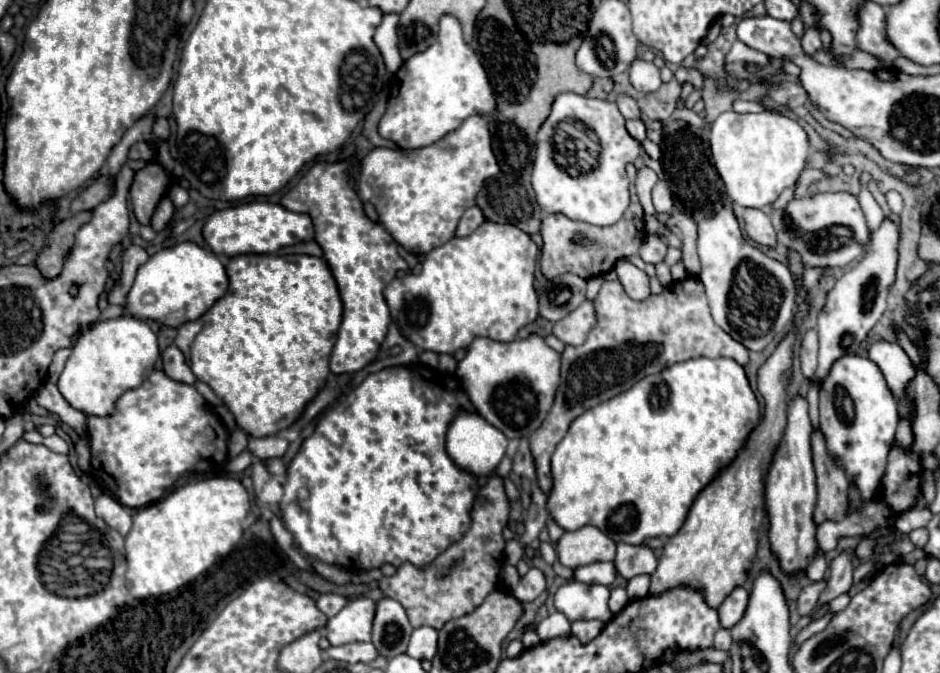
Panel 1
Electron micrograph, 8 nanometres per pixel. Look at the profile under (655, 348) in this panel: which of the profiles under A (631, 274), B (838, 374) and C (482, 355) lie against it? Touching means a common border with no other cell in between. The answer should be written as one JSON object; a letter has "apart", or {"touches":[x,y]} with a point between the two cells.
{"A":{"touches":[628,295]},"B":"apart","C":{"touches":[553,398]}}

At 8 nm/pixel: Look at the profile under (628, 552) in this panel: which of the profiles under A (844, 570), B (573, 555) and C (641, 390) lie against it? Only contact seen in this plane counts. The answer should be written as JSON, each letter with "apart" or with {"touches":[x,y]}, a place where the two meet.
{"A":"apart","B":{"touches":[615,552]},"C":{"touches":[629,544]}}

